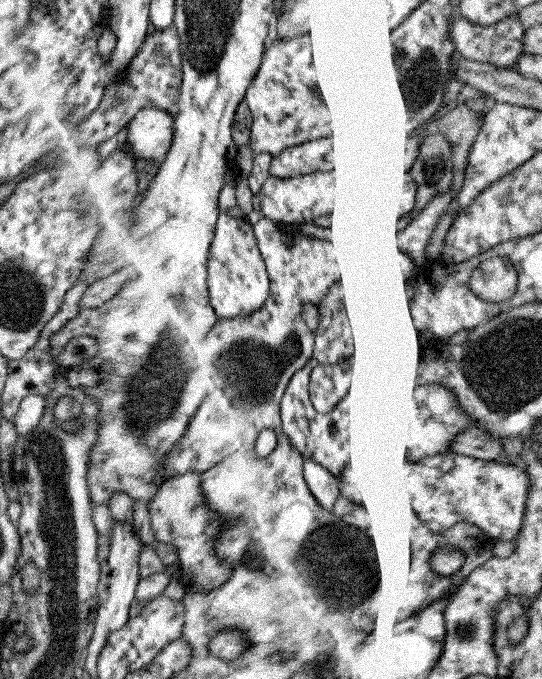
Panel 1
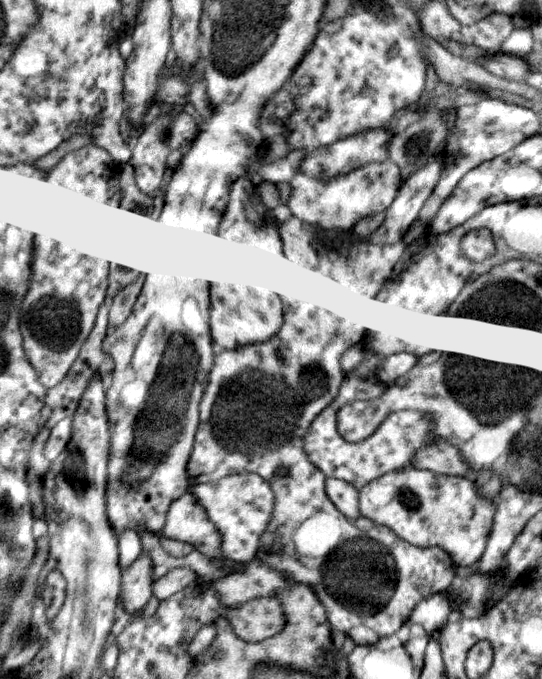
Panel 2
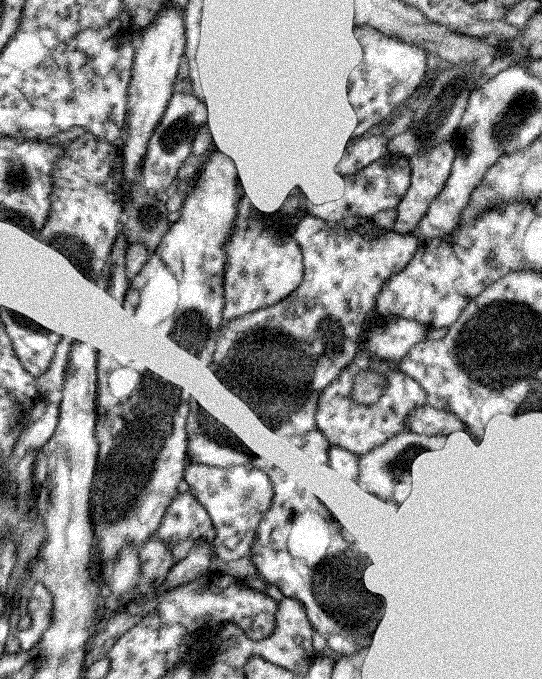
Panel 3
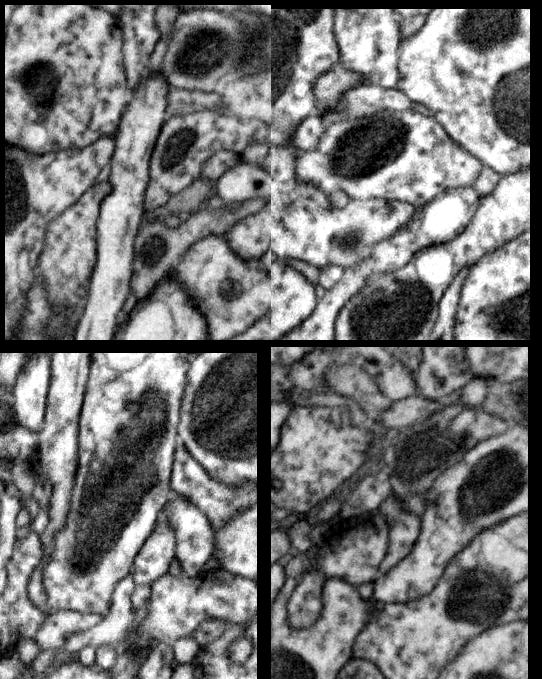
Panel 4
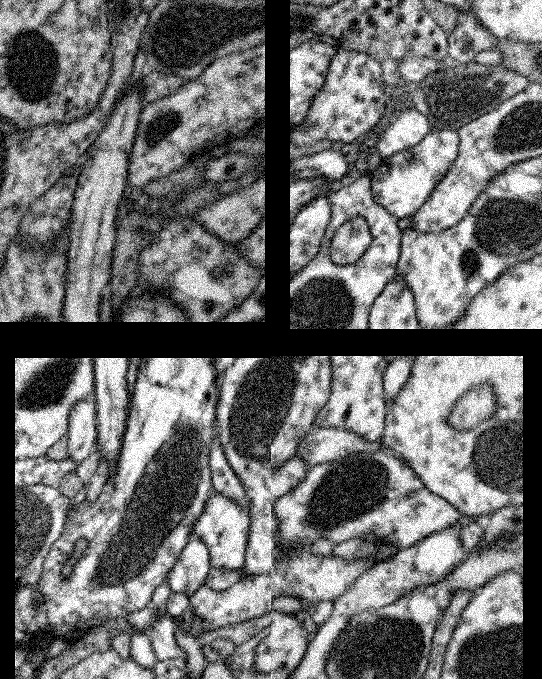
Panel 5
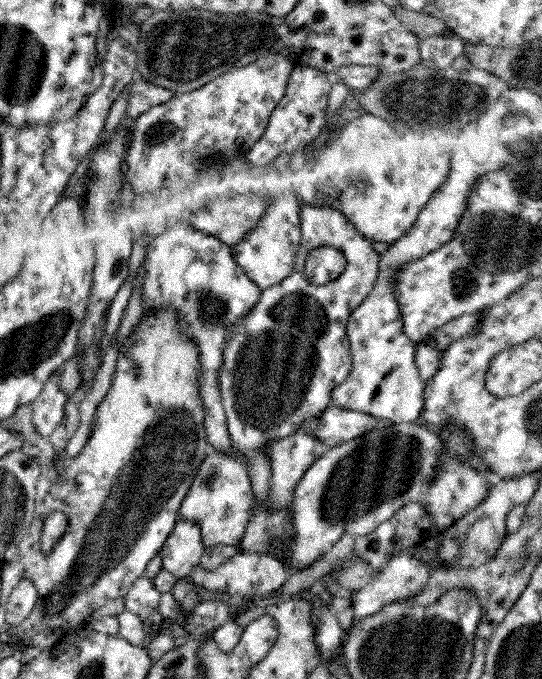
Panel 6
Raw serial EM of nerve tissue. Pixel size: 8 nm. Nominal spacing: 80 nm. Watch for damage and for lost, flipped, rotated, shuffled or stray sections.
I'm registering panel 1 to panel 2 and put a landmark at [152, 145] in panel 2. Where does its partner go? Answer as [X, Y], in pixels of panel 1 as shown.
[127, 153]

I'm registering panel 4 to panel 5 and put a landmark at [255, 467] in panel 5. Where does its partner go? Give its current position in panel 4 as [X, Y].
[223, 462]

